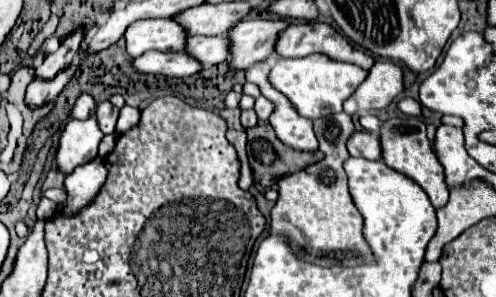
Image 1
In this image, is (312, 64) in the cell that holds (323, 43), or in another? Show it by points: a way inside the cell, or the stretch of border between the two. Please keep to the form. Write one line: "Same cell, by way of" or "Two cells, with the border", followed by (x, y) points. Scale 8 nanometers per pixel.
Two cells, with the border (278, 58), (301, 58), (318, 53), (326, 55), (335, 61), (352, 63), (353, 65), (358, 65), (361, 69), (368, 70)

